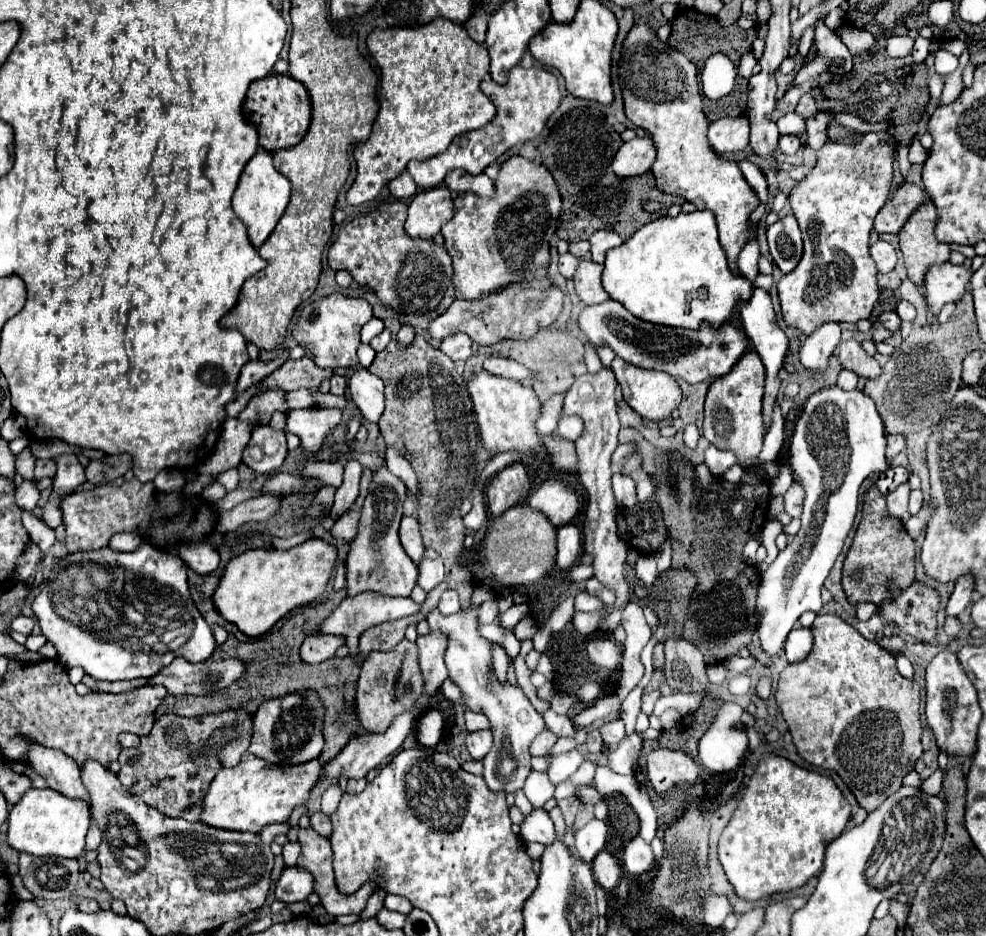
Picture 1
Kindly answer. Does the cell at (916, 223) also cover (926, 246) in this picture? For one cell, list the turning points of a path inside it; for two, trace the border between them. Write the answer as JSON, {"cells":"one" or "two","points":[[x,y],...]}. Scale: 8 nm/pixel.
{"cells":"one","points":[[916,235]]}

